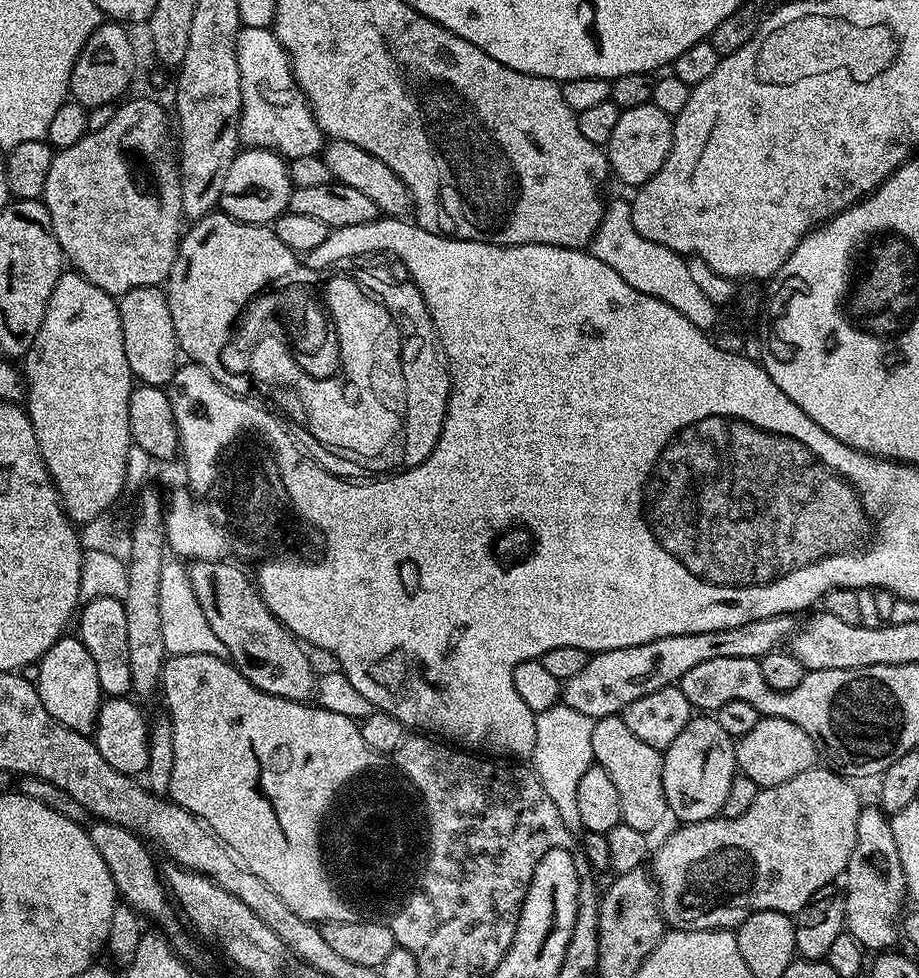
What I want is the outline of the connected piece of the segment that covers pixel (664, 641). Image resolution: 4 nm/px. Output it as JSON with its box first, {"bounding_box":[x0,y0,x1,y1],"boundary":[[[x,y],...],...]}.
{"bounding_box":[562,616,798,718],"boundary":[[[775,616],[774,618],[758,618],[758,622],[746,622],[746,626],[734,626],[730,630],[710,630],[702,634],[678,634],[670,638],[658,638],[654,642],[646,642],[629,648],[606,650],[589,655],[586,667],[574,678],[563,681],[562,702],[570,706],[570,710],[578,710],[578,714],[586,714],[593,718],[615,716],[624,711],[630,702],[643,698],[645,694],[654,694],[654,690],[662,690],[679,685],[686,670],[694,670],[694,666],[702,662],[710,662],[710,658],[750,658],[757,659],[767,652],[777,651],[780,644],[789,639],[796,631],[798,624],[792,616]]]}

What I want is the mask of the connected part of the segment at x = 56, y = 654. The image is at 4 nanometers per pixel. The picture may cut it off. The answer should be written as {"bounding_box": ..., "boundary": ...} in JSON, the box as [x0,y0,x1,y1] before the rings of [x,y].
{"bounding_box":[34,634,102,733],"boundary":[[[65,634],[60,641],[38,661],[40,673],[34,676],[38,694],[42,698],[42,706],[62,726],[75,732],[91,733],[96,726],[100,713],[102,693],[98,686],[98,670],[94,667],[94,658],[90,658],[90,650],[75,635]]]}

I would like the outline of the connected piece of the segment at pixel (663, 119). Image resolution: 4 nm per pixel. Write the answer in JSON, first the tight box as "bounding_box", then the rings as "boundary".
{"bounding_box":[606,103,673,186],"boundary":[[[651,103],[623,109],[618,123],[614,125],[614,134],[610,134],[610,142],[606,146],[611,175],[617,176],[624,184],[632,184],[631,186],[645,184],[654,178],[670,154],[673,123],[673,117],[662,114],[662,110]]]}

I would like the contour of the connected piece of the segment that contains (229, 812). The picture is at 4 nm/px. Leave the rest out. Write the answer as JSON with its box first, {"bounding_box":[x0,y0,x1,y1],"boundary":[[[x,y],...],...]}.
{"bounding_box":[160,654,436,933],"boundary":[[[182,654],[181,656],[168,656],[164,662],[164,673],[160,675],[160,686],[162,689],[162,697],[164,696],[164,704],[167,715],[172,721],[172,733],[174,734],[174,771],[170,774],[170,786],[167,795],[173,804],[181,804],[188,812],[193,812],[200,820],[205,820],[214,830],[216,837],[220,839],[221,844],[232,849],[233,853],[242,861],[249,870],[254,874],[258,874],[258,878],[262,878],[262,882],[266,882],[266,886],[270,886],[270,890],[274,890],[274,894],[278,894],[278,898],[282,898],[282,902],[286,902],[286,906],[290,906],[290,910],[294,910],[294,914],[298,914],[298,918],[310,920],[313,924],[319,926],[326,922],[378,922],[385,924],[391,933],[396,933],[396,916],[400,916],[400,912],[404,912],[404,908],[408,908],[408,904],[412,904],[412,896],[416,896],[416,892],[420,892],[420,888],[424,888],[424,876],[428,876],[428,868],[432,868],[432,832],[436,832],[436,828],[432,828],[432,808],[428,808],[428,796],[424,796],[424,788],[413,788],[402,784],[382,784],[382,776],[374,778],[376,774],[386,774],[389,761],[382,758],[381,753],[371,751],[361,732],[361,725],[355,719],[345,716],[344,714],[332,713],[326,708],[313,706],[308,702],[298,700],[287,700],[286,698],[278,698],[266,694],[262,690],[258,690],[250,683],[248,679],[238,669],[231,660],[223,656],[215,656],[214,654]]]}

